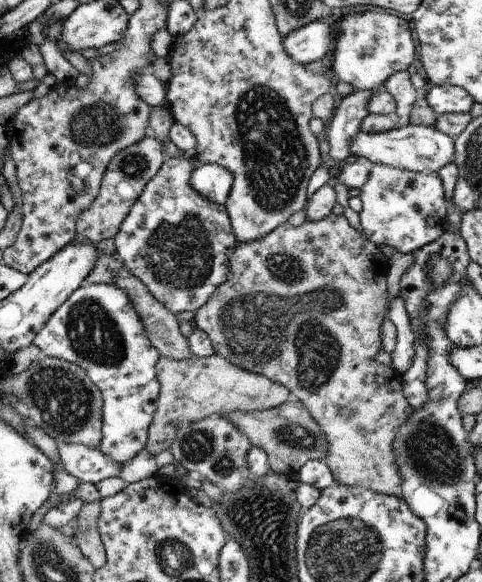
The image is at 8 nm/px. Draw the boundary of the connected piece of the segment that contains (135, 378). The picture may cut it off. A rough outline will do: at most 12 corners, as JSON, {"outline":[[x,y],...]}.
{"outline":[[82,283],[34,343],[102,393],[100,451],[130,463],[160,393],[128,293]]}

